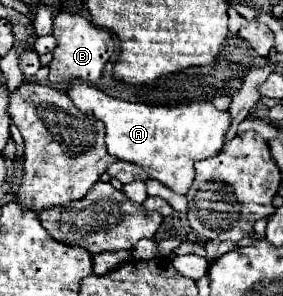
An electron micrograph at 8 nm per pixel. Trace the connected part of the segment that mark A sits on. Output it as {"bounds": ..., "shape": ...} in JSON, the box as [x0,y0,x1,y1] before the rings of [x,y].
{"bounds":[68,79,232,195],"shape":[[[74,79],[70,83],[72,83],[72,87],[68,89],[68,95],[70,95],[72,103],[82,111],[94,113],[94,117],[106,125],[108,153],[122,159],[122,161],[130,161],[130,163],[140,165],[152,179],[158,179],[160,183],[164,183],[166,187],[170,187],[172,191],[182,193],[182,195],[188,193],[188,189],[194,181],[194,163],[222,151],[224,137],[232,125],[230,113],[216,109],[210,101],[200,101],[200,103],[192,101],[192,103],[180,103],[174,107],[150,107],[144,103],[128,103],[122,99],[114,99],[114,97],[86,85],[86,83],[80,83],[78,79]]]}

